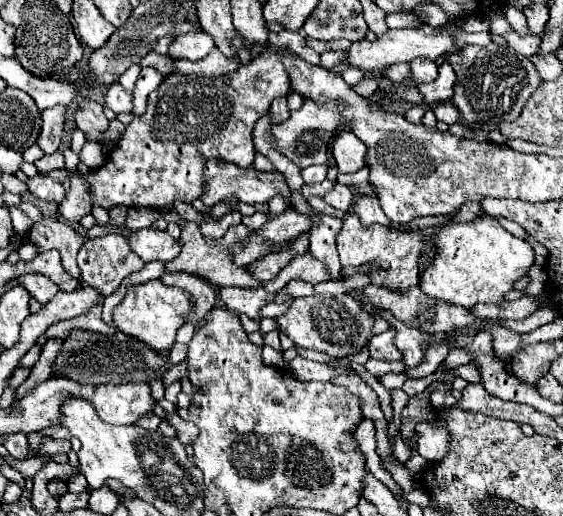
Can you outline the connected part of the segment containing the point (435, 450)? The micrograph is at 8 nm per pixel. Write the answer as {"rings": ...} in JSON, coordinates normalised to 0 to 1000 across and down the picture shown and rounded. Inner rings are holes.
{"rings":[[[782,804],[782,816],[774,824],[742,820],[739,835],[746,839],[742,878],[760,897],[774,897],[796,878],[796,870],[799,870],[799,843],[792,843],[792,835],[789,835],[789,804]]]}

